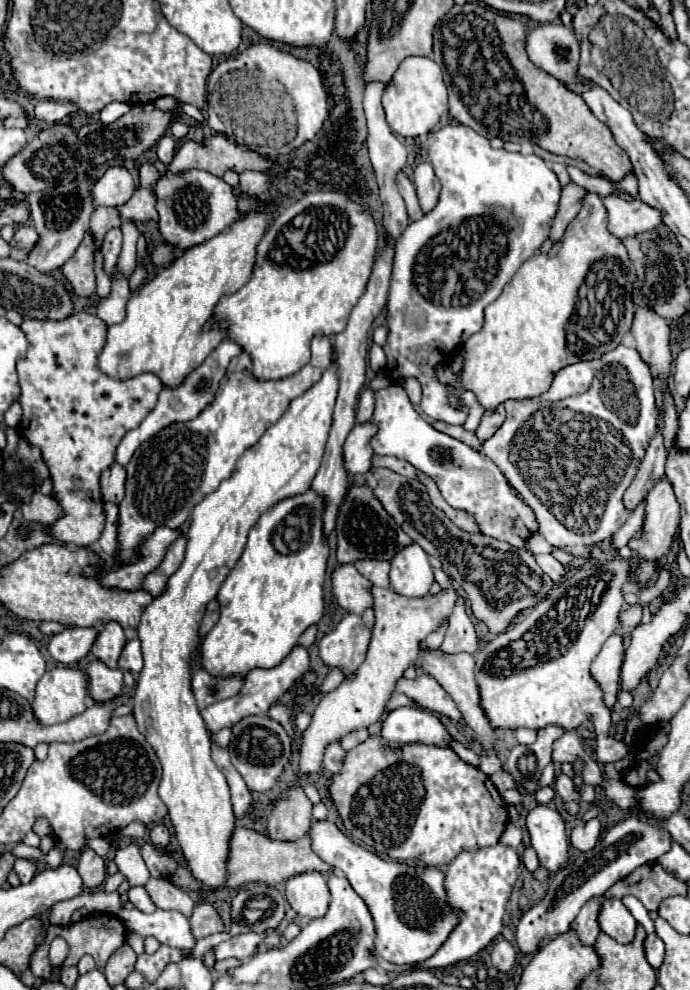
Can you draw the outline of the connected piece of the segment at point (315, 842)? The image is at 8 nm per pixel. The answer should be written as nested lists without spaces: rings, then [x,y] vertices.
[[[327,819],[313,821],[313,825],[309,829],[309,837],[311,837],[313,851],[325,863],[329,863],[333,869],[343,871],[345,877],[349,879],[351,887],[361,895],[361,899],[365,899],[369,911],[373,911],[373,919],[377,923],[375,947],[387,961],[399,963],[399,965],[403,965],[403,963],[415,965],[419,961],[429,959],[443,945],[443,941],[449,937],[449,933],[457,925],[457,913],[449,911],[449,905],[445,903],[443,871],[439,871],[435,867],[411,867],[411,865],[399,863],[399,861],[385,861],[385,859],[377,857],[375,853],[363,849],[361,845],[355,845],[351,839],[347,839],[337,829],[335,823],[331,823]]]

